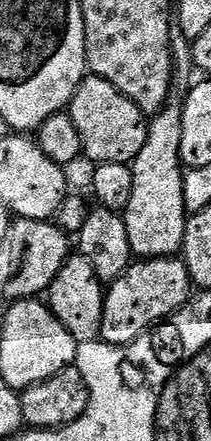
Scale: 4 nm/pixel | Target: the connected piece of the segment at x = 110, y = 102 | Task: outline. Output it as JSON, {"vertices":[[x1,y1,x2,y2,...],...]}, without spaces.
{"vertices":[[93,76,83,78,78,86,78,91,74,93,74,98,69,104,68,113,80,132,85,157,87,159,90,157,91,163,111,162,112,164,120,164,124,162,130,164,133,163,136,156,140,156,140,148,144,148,146,143,147,115,135,102,128,100,128,96,124,96,115,86,108,84,108,80]]}

